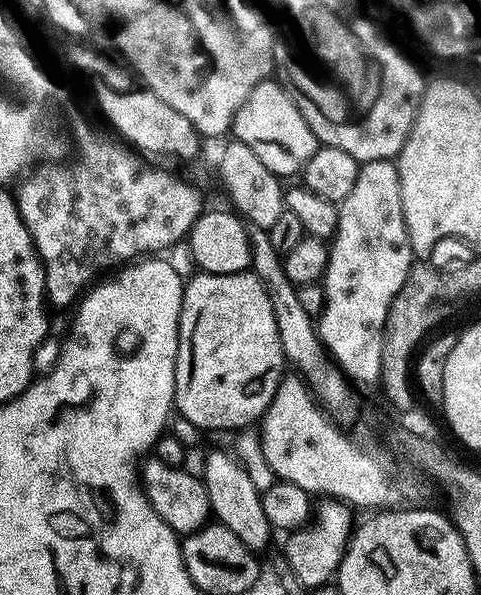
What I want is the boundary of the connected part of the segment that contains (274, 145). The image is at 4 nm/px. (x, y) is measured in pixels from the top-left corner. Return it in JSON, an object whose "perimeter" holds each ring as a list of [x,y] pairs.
{"perimeter":[[[275,79],[262,81],[253,87],[249,99],[245,99],[245,103],[241,103],[235,112],[230,132],[234,140],[249,146],[253,155],[257,155],[257,159],[261,159],[261,163],[265,163],[265,167],[281,179],[288,179],[294,173],[295,176],[302,174],[303,168],[321,145],[309,123],[305,123],[305,115],[301,115],[297,103],[293,103],[286,89]]]}

